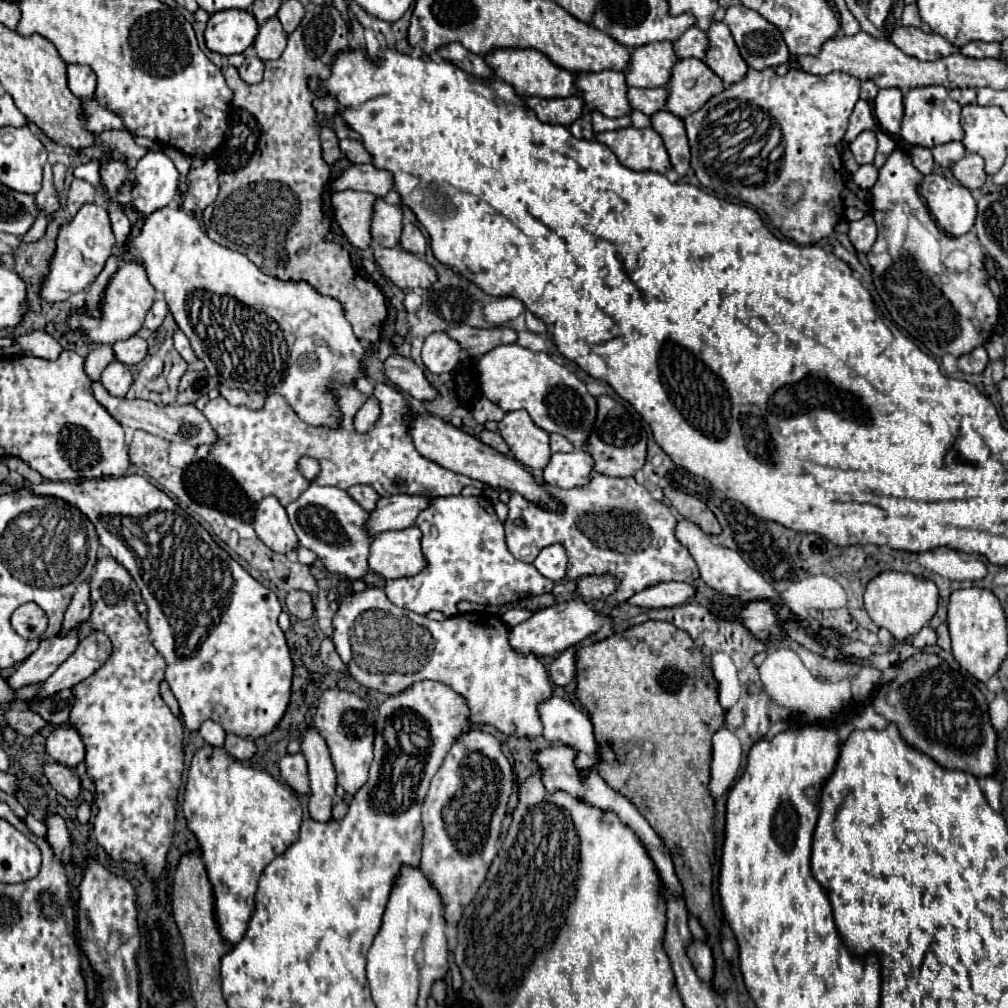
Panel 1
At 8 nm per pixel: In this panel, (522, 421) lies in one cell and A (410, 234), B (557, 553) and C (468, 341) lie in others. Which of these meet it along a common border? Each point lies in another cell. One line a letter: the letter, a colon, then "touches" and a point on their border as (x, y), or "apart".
A: apart
B: apart
C: apart

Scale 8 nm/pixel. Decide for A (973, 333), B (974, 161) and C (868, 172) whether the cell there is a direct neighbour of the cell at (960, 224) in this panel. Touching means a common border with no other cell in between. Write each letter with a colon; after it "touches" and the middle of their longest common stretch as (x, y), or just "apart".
A: touches (934, 219)
B: touches (961, 184)
C: apart

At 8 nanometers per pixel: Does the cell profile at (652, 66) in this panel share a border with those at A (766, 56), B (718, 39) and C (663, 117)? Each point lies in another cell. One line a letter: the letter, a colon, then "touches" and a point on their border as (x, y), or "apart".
A: apart
B: apart
C: apart

